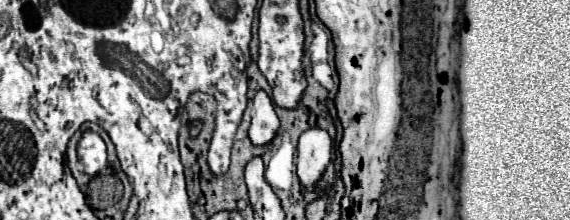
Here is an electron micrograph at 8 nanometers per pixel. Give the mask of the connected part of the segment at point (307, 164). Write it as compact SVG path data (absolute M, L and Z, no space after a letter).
M310 128L301 134L297 153L297 176L301 186L316 190L333 160L333 138L327 130Z

